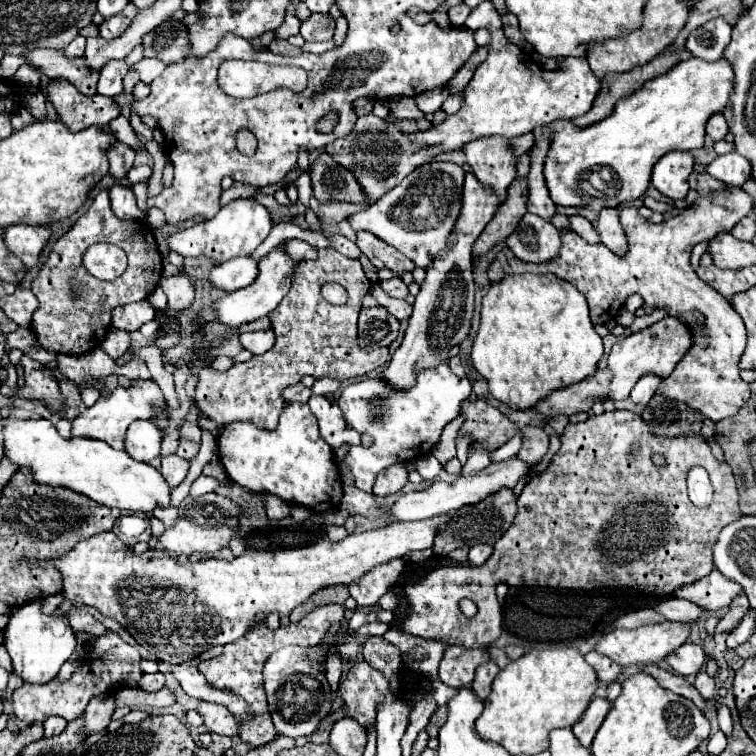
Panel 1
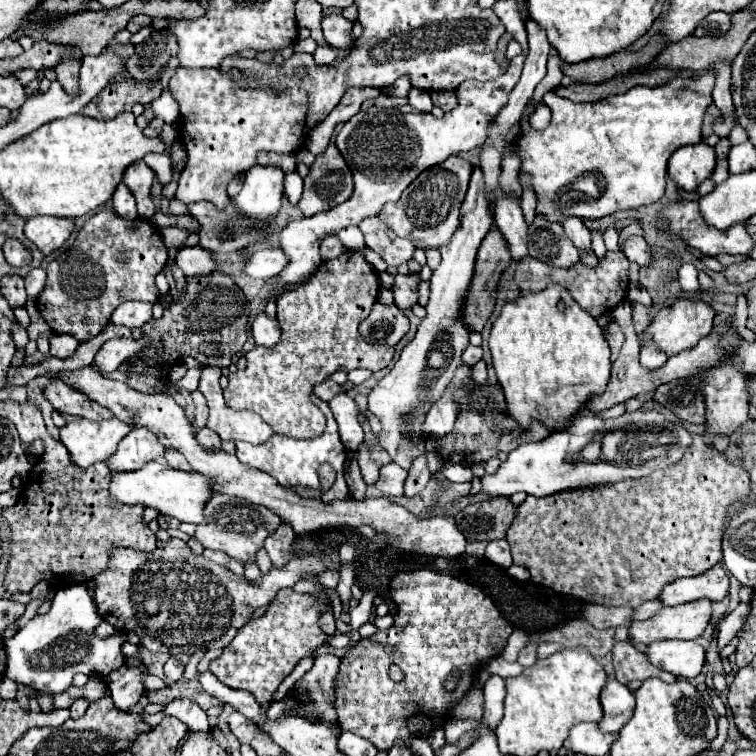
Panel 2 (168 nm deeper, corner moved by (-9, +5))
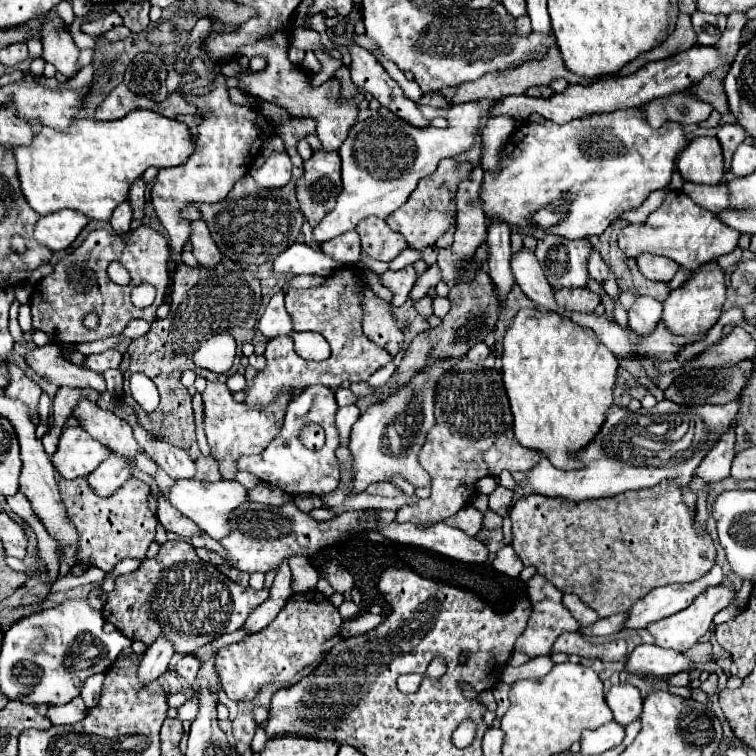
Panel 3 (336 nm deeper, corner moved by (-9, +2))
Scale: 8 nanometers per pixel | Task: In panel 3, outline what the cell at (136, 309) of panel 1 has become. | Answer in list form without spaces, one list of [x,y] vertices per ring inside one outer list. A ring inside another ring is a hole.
[[[134,319],[134,321],[130,321],[126,325],[126,329],[122,331],[122,337],[126,337],[126,339],[138,339],[138,337],[146,335],[148,329],[150,329],[150,323],[146,323],[142,319]]]

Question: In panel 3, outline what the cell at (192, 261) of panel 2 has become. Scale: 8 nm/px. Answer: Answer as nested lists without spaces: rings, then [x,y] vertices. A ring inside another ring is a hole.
[[[192,221],[192,239],[190,239],[190,243],[194,247],[194,257],[198,259],[198,263],[202,267],[214,267],[222,259],[222,253],[218,251],[206,223]]]

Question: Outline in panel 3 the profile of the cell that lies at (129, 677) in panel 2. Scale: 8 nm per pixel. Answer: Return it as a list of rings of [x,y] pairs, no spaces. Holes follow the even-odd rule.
[[[158,637],[148,651],[140,659],[140,669],[138,669],[138,681],[148,683],[152,679],[158,679],[162,673],[166,673],[168,663],[174,655],[174,647],[166,637]]]

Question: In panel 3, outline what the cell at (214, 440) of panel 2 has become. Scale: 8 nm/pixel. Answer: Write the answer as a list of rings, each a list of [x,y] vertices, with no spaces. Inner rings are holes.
[[[198,457],[196,459],[196,467],[198,467],[198,473],[196,473],[194,479],[198,479],[198,481],[212,481],[212,483],[220,479],[218,463],[212,457]]]

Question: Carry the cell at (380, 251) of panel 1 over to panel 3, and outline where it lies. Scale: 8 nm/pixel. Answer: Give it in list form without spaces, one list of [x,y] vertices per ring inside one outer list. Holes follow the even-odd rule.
[[[366,217],[356,227],[360,241],[362,241],[362,253],[366,253],[370,259],[378,261],[392,261],[400,251],[404,251],[408,245],[402,239],[400,233],[394,233],[386,221],[378,217]]]

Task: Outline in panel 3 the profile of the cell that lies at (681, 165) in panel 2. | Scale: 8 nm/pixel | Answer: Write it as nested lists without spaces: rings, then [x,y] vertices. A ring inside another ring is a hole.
[[[718,137],[692,139],[678,155],[676,165],[686,181],[716,185],[724,175],[724,157]]]

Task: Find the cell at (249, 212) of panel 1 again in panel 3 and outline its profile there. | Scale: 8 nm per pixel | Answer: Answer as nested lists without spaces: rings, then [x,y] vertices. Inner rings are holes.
[[[274,151],[266,159],[266,163],[250,175],[260,187],[282,187],[292,177],[292,161],[286,151]]]

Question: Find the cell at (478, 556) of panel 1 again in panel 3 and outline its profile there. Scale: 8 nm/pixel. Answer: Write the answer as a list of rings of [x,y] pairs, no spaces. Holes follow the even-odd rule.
[[[504,545],[498,551],[498,555],[496,555],[496,559],[494,559],[492,565],[494,565],[496,571],[500,571],[500,573],[504,573],[508,577],[520,577],[520,571],[524,569],[520,557],[516,555],[516,551],[510,545]]]

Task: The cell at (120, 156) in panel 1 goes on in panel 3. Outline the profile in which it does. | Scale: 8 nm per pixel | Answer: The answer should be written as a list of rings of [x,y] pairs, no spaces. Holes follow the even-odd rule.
[[[138,179],[132,189],[130,189],[130,205],[132,205],[132,213],[134,213],[134,219],[142,219],[144,217],[144,205],[146,205],[146,183],[142,179]]]

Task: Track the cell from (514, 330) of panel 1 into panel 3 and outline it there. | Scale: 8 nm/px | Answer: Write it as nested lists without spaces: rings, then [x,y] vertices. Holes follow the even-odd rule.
[[[540,309],[518,311],[504,335],[502,355],[504,387],[510,399],[510,409],[514,415],[514,437],[518,443],[548,457],[556,469],[582,469],[584,463],[578,461],[578,453],[594,441],[606,421],[606,413],[614,399],[612,389],[616,381],[616,369],[618,359],[614,359],[602,341],[594,337],[594,331],[558,317],[558,313],[546,313]]]

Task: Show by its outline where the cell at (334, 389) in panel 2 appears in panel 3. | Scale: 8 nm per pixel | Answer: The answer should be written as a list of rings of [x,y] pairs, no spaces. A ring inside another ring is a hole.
[[[336,389],[334,391],[334,395],[336,395],[336,401],[338,401],[338,405],[340,407],[344,407],[344,405],[352,405],[352,403],[356,403],[358,401],[358,397],[350,391],[350,389]]]

